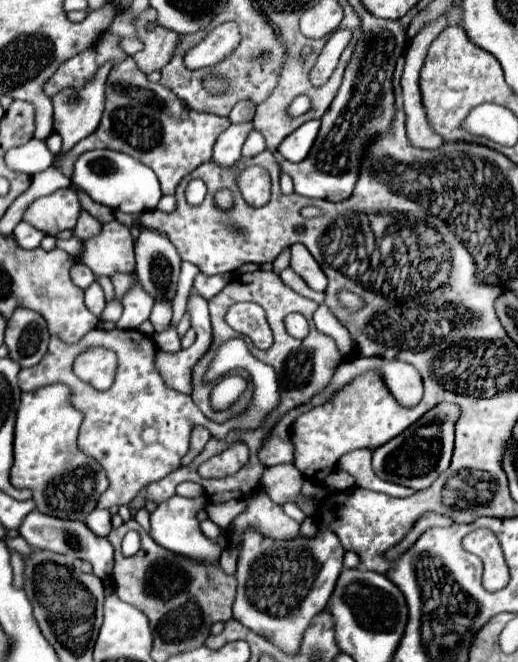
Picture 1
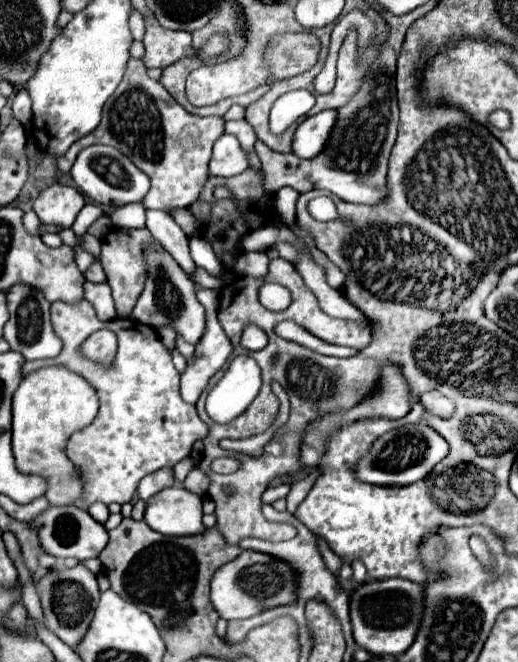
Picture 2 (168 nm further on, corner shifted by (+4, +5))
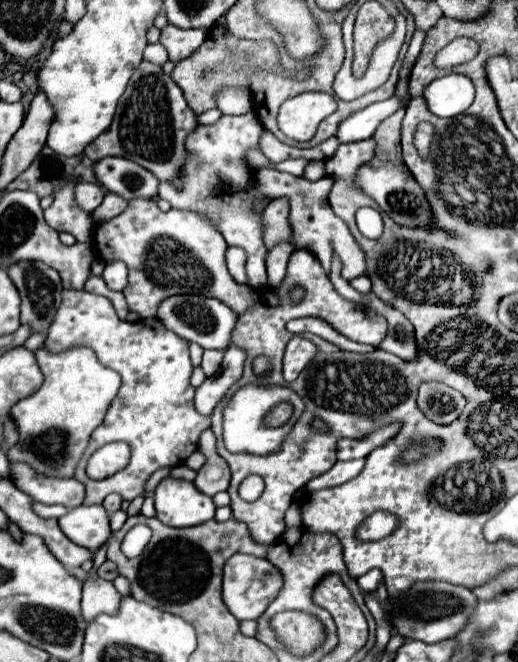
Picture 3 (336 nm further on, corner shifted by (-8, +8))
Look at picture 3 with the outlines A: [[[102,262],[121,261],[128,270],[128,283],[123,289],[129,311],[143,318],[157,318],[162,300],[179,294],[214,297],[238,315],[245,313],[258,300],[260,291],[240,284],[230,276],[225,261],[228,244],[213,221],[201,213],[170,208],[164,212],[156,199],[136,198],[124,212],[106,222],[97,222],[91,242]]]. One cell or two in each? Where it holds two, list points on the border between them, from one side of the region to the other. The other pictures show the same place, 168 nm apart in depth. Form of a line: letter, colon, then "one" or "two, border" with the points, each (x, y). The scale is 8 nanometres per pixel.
A: one

